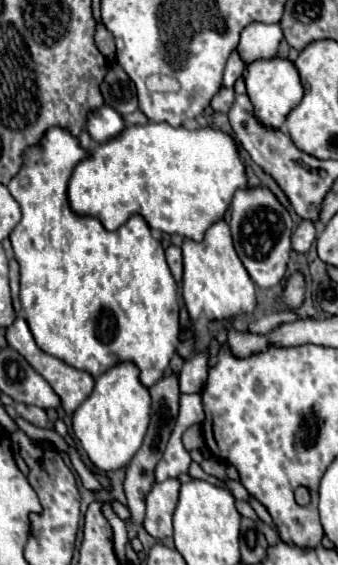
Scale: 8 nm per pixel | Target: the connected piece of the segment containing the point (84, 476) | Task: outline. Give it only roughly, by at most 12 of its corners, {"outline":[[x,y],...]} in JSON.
{"outline":[[69,447],[68,456],[83,486],[99,492],[101,484],[85,468],[78,452]]}

